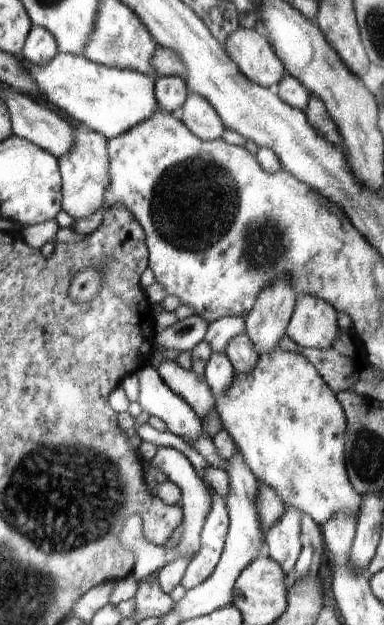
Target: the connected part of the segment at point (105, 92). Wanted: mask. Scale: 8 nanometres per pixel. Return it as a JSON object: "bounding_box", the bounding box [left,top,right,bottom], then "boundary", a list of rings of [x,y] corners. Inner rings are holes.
{"bounding_box":[19,52,159,141],"boundary":[[[68,52],[59,53],[44,66],[30,64],[26,58],[20,58],[19,61],[36,82],[45,102],[56,105],[56,108],[69,114],[72,120],[84,123],[108,141],[148,120],[159,110],[155,80],[136,70],[108,68]]]}

